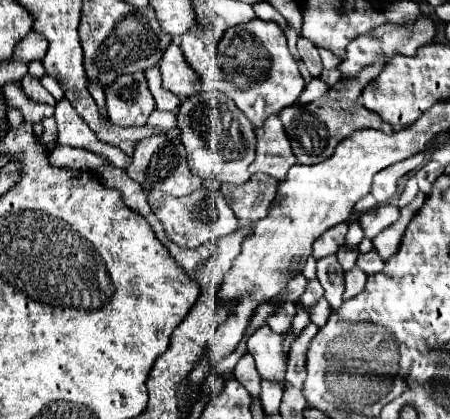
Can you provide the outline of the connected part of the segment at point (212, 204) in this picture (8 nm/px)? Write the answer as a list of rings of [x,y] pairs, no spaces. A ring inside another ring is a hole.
[[[200,189],[190,193],[188,197],[168,197],[160,191],[150,191],[148,193],[148,205],[152,207],[154,215],[162,221],[166,235],[180,247],[186,249],[194,249],[200,247],[204,243],[216,241],[224,235],[230,235],[238,229],[238,221],[234,223],[234,211],[228,207],[226,199],[222,195],[218,195],[218,191],[210,191],[210,189]]]

